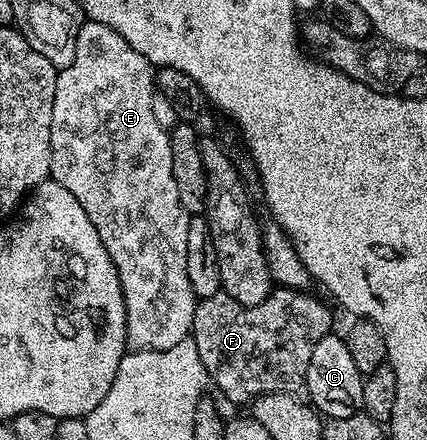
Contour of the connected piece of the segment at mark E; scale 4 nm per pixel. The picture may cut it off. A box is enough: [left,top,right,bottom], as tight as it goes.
[50,20,198,350]

